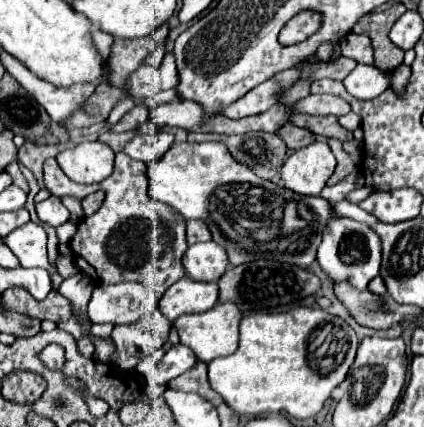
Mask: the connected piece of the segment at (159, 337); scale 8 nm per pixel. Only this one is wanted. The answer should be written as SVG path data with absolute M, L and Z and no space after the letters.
M154 310L152 316L142 316L134 324L114 326L112 340L116 344L116 352L112 356L114 364L122 370L134 370L136 362L154 350L162 348L170 334L170 322Z

